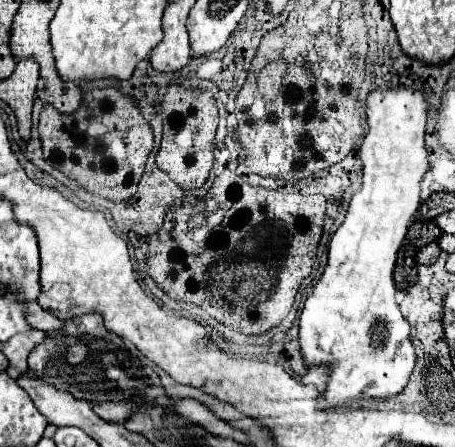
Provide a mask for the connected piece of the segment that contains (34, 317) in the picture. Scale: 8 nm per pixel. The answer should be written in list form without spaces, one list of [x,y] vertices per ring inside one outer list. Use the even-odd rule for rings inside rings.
[[[28,302],[24,308],[24,316],[26,322],[36,328],[36,330],[44,330],[44,332],[52,332],[56,328],[60,328],[60,318],[50,316],[50,312],[42,310],[36,302]]]

